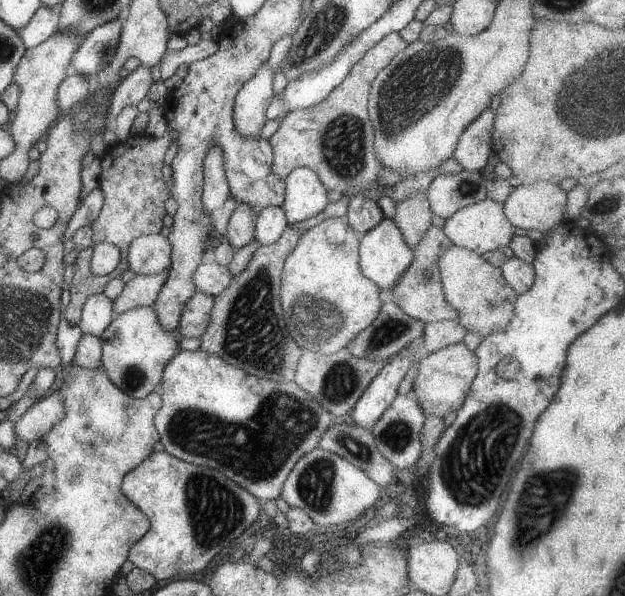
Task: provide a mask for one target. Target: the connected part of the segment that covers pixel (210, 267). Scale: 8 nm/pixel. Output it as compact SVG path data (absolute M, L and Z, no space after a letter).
M207 258L191 273L191 278L198 292L217 296L232 279L230 270L222 264Z

